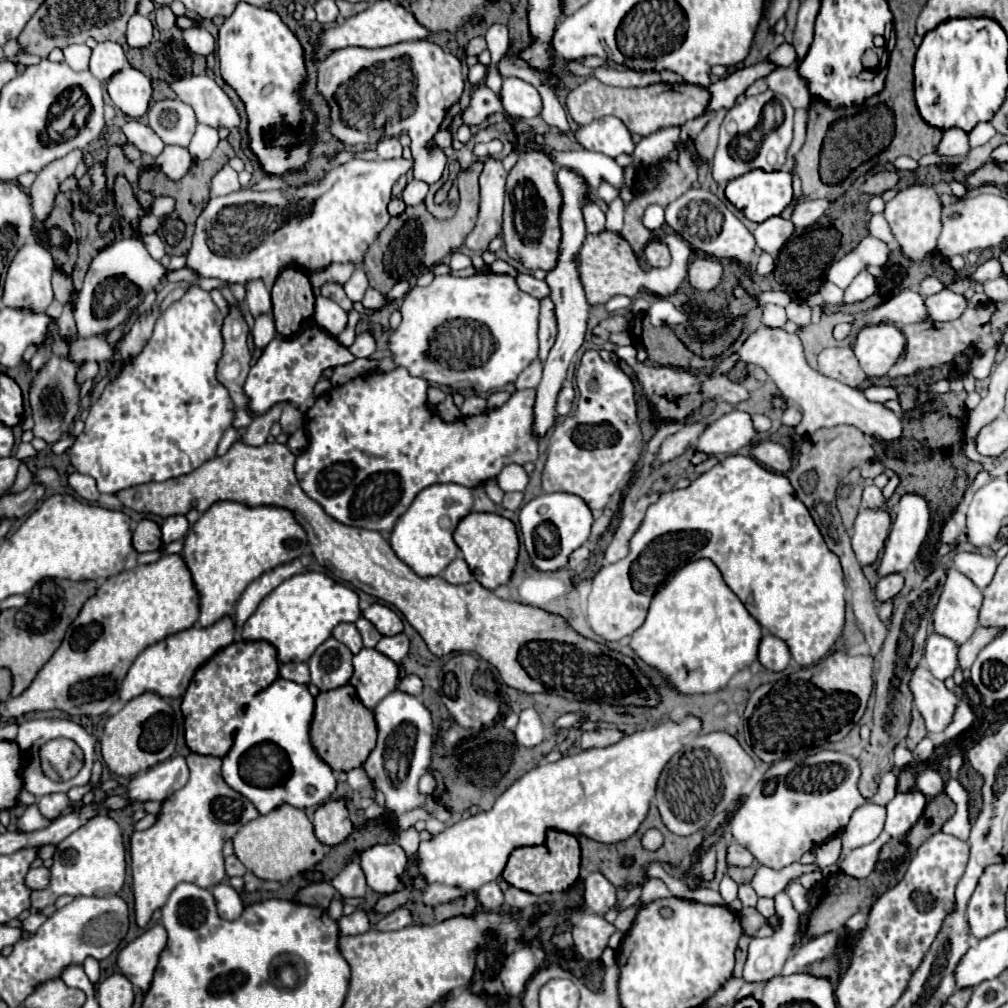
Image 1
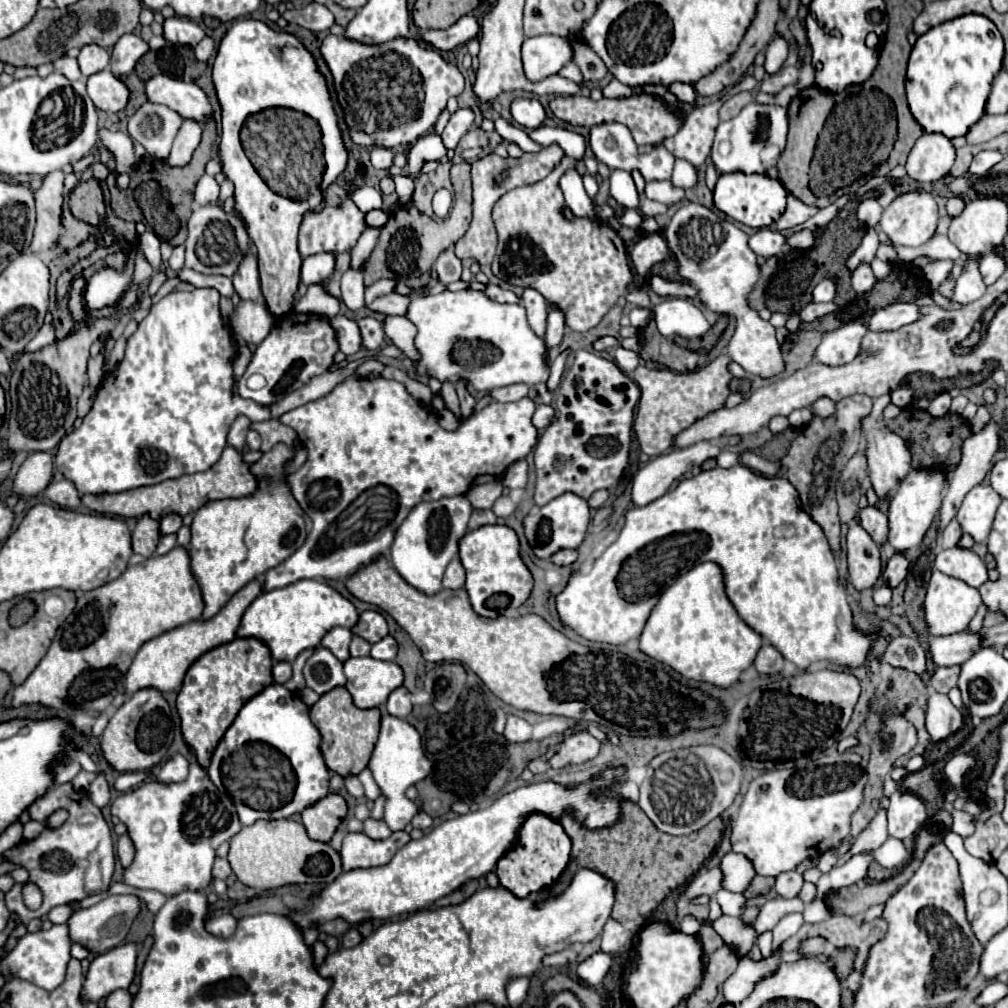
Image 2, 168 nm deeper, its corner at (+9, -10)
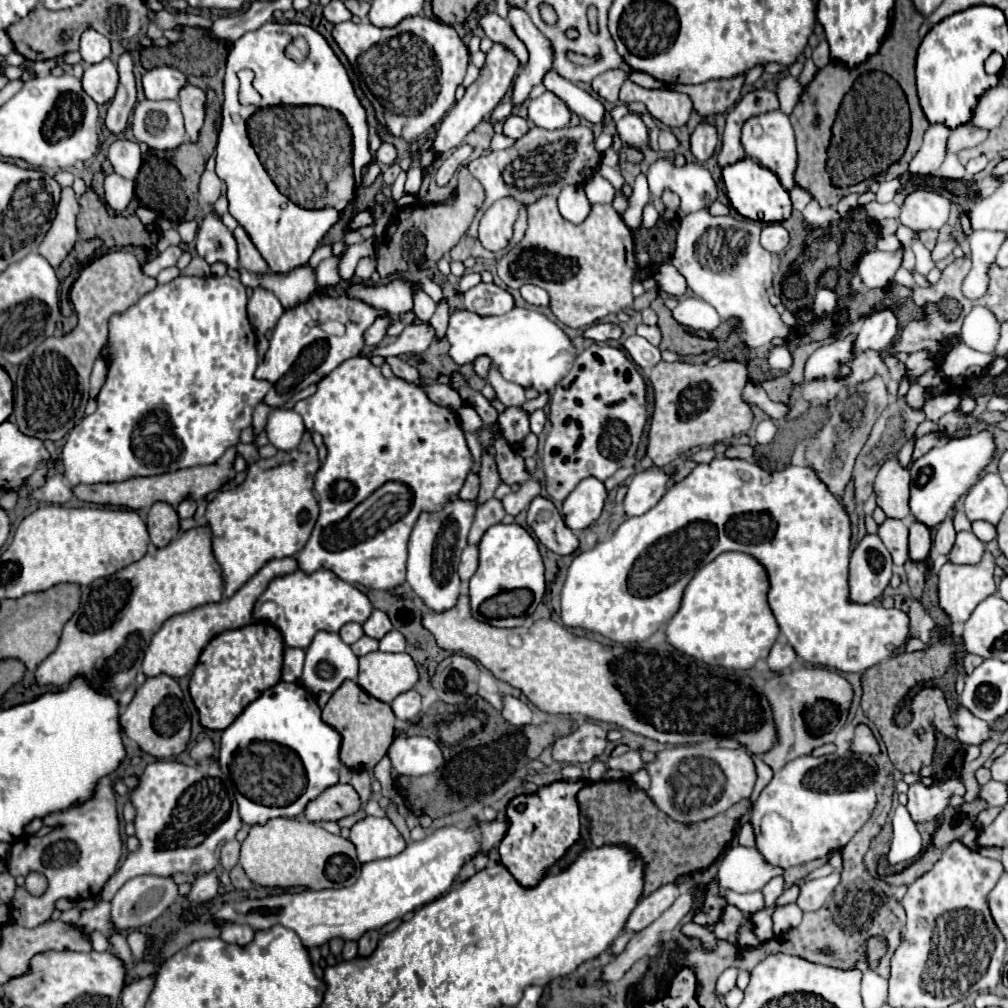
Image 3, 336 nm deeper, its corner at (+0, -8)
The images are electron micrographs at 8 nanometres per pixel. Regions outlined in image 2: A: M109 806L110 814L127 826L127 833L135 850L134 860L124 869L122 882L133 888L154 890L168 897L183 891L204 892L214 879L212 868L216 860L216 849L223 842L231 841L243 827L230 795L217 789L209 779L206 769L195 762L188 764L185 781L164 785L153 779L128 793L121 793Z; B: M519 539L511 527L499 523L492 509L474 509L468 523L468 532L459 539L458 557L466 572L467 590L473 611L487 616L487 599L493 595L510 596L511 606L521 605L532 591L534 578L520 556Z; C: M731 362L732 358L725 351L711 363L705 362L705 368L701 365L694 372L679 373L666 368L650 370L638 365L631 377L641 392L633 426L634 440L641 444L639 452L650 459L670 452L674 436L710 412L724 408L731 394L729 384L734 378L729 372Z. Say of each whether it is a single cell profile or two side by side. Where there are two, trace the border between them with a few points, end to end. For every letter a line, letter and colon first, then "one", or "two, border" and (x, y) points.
A: one
B: two, border (498, 522), (480, 525), (468, 531)
C: one

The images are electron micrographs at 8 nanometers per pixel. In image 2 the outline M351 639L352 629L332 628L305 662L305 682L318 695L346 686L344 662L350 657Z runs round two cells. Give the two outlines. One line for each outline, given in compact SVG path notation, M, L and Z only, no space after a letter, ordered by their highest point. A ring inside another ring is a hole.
M335 627L329 630L327 635L323 636L318 647L327 648L341 663L344 663L350 657L351 639L352 629Z
M316 647L305 662L303 676L307 686L318 695L326 694L336 687L345 687L347 677L344 663L338 660L327 648Z

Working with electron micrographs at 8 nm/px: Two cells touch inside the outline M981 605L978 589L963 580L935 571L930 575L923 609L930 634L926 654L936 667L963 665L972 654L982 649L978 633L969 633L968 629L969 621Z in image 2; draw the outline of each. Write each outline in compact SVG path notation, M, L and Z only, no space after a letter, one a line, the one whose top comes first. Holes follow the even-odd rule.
M933 572L927 586L927 593L923 604L925 621L930 637L949 636L968 629L969 621L982 605L982 598L978 589L965 584L963 580L951 578L940 572Z
M964 632L928 638L927 656L936 667L963 665L972 654L981 650L978 633Z

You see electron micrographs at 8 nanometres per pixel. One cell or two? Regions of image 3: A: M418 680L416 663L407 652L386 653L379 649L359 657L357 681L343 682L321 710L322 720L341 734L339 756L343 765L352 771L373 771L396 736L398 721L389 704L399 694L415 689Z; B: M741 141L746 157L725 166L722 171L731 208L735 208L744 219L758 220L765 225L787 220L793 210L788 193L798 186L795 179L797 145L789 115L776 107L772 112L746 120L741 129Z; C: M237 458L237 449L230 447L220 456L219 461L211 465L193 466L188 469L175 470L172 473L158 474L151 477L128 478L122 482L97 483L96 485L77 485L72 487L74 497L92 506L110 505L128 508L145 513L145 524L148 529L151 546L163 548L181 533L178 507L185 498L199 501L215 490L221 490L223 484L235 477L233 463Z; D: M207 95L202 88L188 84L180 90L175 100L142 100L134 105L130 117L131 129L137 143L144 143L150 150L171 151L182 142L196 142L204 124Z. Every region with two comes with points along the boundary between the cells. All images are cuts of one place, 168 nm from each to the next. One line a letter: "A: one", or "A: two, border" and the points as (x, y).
A: two, border (357, 681), (356, 683), (362, 689), (388, 705)
B: two, border (746, 157), (751, 157), (763, 167), (769, 169), (788, 192)
C: two, border (175, 507), (166, 501), (156, 501), (145, 513)
D: two, border (177, 99), (184, 121), (184, 131), (187, 140)

